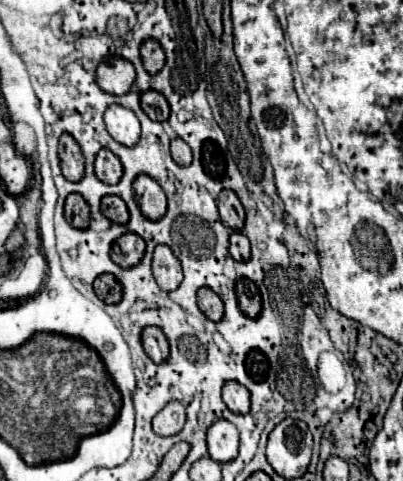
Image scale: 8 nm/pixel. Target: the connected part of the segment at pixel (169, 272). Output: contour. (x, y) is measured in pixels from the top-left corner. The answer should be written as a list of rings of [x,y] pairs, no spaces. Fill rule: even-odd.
[[[156,246],[152,256],[152,274],[162,292],[172,292],[182,282],[182,266],[168,246]]]

